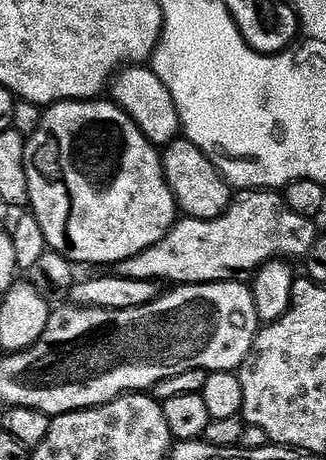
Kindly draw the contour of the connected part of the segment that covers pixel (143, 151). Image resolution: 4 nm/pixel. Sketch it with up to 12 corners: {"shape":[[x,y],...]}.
{"shape":[[111,100],[27,138],[30,211],[77,266],[178,220],[161,150]]}

